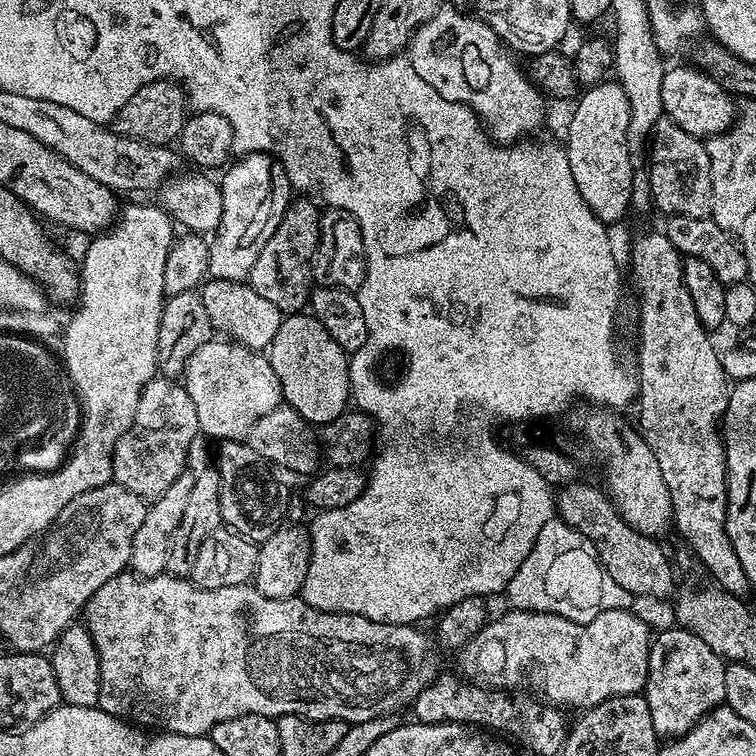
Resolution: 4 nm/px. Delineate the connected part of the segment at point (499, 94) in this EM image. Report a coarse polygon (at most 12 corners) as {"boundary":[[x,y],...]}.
{"boundary":[[439,8],[414,70],[497,141],[527,137],[545,97],[479,15]]}

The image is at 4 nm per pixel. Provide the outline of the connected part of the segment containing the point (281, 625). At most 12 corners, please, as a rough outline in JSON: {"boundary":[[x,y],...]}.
{"boundary":[[120,572],[99,707],[207,736],[393,711],[411,624]]}

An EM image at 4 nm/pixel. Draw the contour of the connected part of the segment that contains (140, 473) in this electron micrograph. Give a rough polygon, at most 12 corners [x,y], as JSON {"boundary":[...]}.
{"boundary":[[157,375],[112,455],[146,502],[186,471],[200,435],[183,383]]}

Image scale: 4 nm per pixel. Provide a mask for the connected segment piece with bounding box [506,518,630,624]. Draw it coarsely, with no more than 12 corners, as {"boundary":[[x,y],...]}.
{"boundary":[[563,520],[538,530],[506,597],[585,624],[628,608],[592,543]]}

